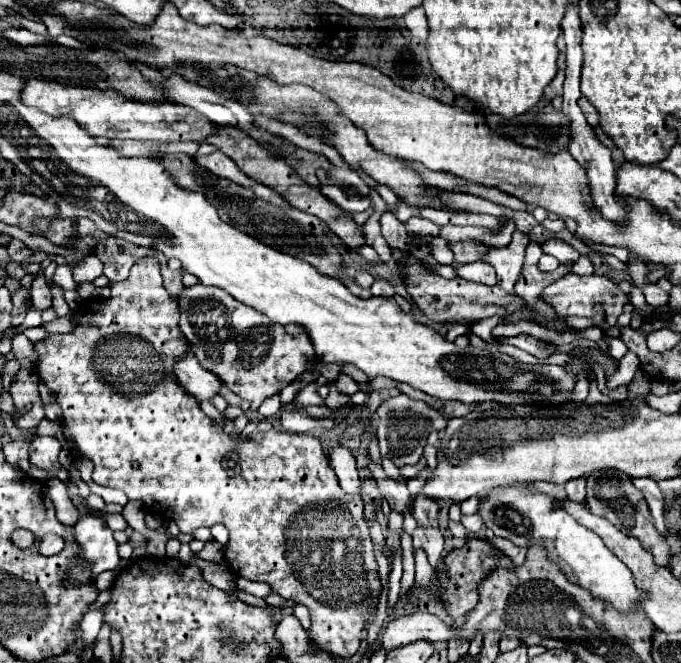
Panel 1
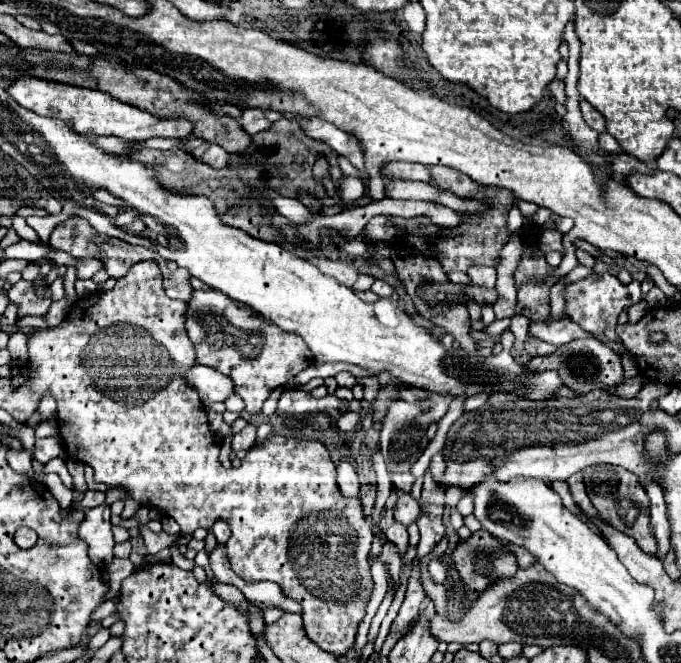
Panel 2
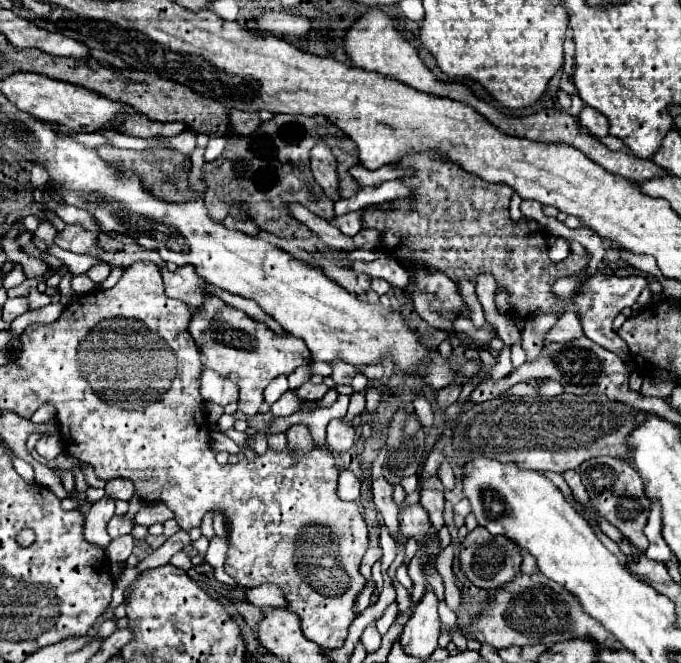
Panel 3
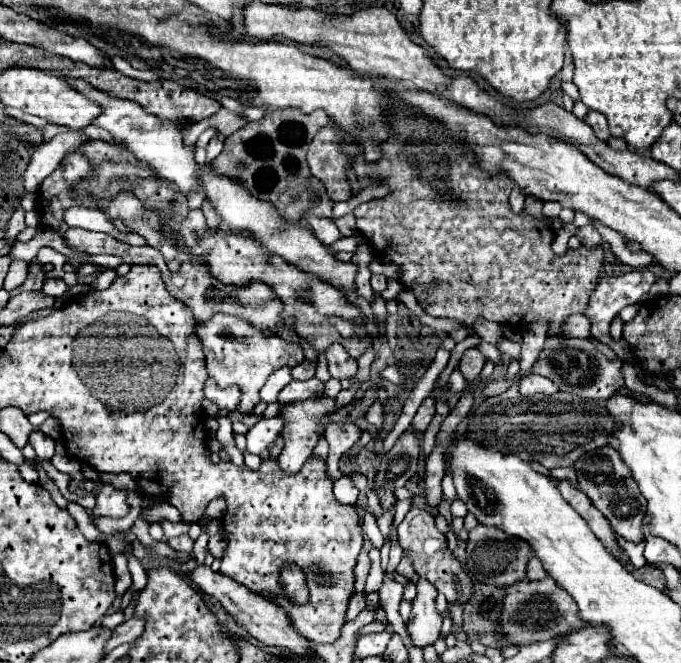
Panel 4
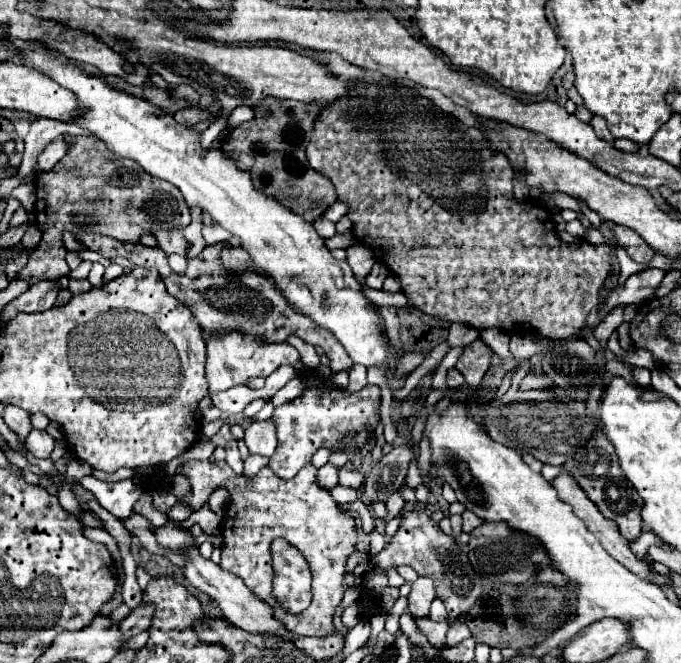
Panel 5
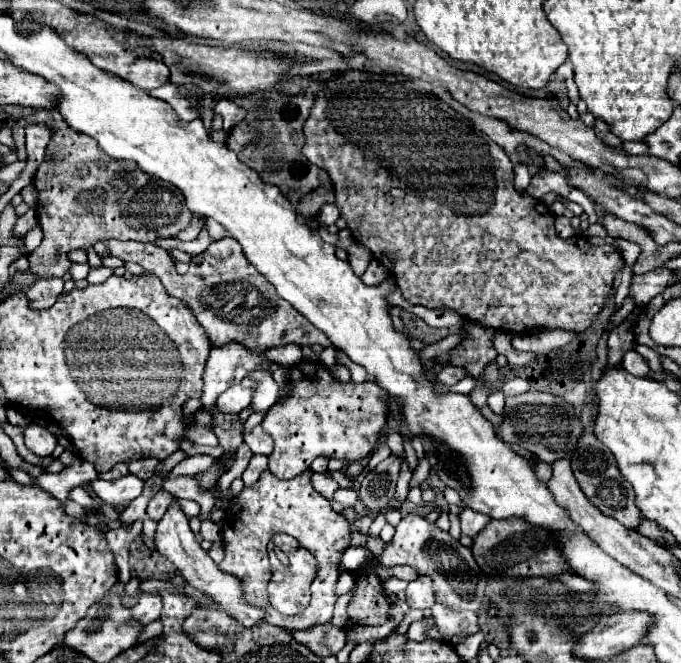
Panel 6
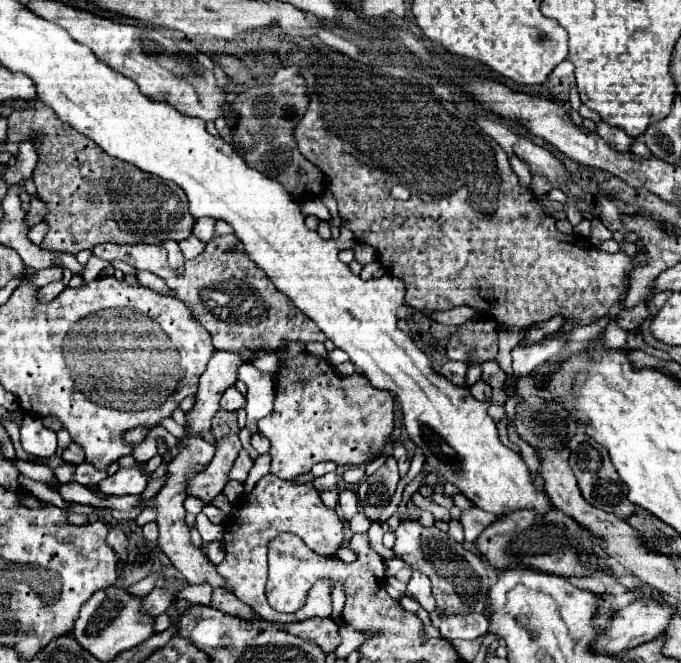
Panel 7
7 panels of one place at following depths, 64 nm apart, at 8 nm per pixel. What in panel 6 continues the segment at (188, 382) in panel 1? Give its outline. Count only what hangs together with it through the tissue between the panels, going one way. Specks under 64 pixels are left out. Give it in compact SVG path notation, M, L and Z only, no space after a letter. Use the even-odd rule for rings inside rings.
M232 386L224 394L220 394L220 398L216 400L216 410L224 414L238 414L240 410L248 408L248 404L250 404L250 390L242 386Z

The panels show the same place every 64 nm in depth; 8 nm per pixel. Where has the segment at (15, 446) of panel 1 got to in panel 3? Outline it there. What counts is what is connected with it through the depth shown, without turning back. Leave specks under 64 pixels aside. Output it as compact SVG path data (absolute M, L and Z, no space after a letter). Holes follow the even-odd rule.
M15 457L12 460L14 469L20 476L28 483L35 482L35 473L32 466L29 463L26 463L24 460Z

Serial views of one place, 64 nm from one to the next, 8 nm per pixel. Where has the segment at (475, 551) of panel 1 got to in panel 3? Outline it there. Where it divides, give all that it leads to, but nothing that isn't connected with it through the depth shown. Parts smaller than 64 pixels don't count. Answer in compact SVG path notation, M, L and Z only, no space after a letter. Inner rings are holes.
M478 526L472 532L468 532L468 536L464 538L464 542L460 546L460 566L474 586L488 588L488 590L500 588L504 584L512 582L512 578L520 572L520 566L522 566L520 552L522 552L522 548L514 540L510 540L506 536L492 536L488 530Z

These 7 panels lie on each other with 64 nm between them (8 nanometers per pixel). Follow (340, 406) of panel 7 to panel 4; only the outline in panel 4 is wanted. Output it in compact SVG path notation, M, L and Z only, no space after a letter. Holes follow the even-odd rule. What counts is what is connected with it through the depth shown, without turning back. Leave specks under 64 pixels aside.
M368 388L364 398L360 400L352 400L350 404L338 408L334 398L326 398L326 396L318 396L318 398L308 398L302 402L292 402L286 404L282 408L282 412L278 414L278 418L284 420L284 428L280 432L280 436L284 438L284 448L280 452L280 456L276 458L278 466L286 472L286 474L296 474L296 470L302 468L302 464L312 456L312 450L316 448L318 440L324 436L324 428L330 422L358 422L366 418L368 408L372 406L372 402L376 400L376 388Z

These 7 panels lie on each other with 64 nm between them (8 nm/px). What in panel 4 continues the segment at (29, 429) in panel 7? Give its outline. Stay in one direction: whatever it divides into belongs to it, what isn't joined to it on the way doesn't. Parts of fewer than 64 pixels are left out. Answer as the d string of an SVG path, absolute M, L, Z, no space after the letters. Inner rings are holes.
M40 430L32 432L28 442L32 444L32 448L36 450L36 456L40 460L50 460L54 456L54 440L50 436L46 436L44 432L40 432Z

